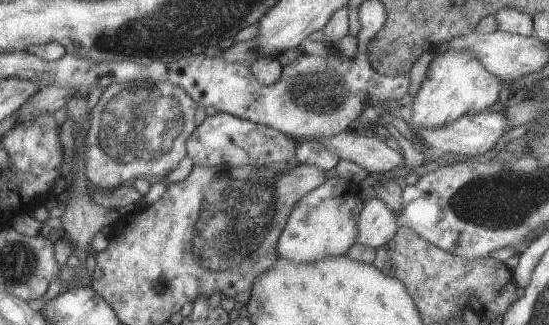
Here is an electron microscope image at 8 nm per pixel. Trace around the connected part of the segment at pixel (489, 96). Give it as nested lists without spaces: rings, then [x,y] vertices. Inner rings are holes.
[[[451,51],[436,54],[413,101],[413,116],[407,120],[411,130],[442,128],[457,118],[497,107],[503,81],[489,73],[469,52]]]

